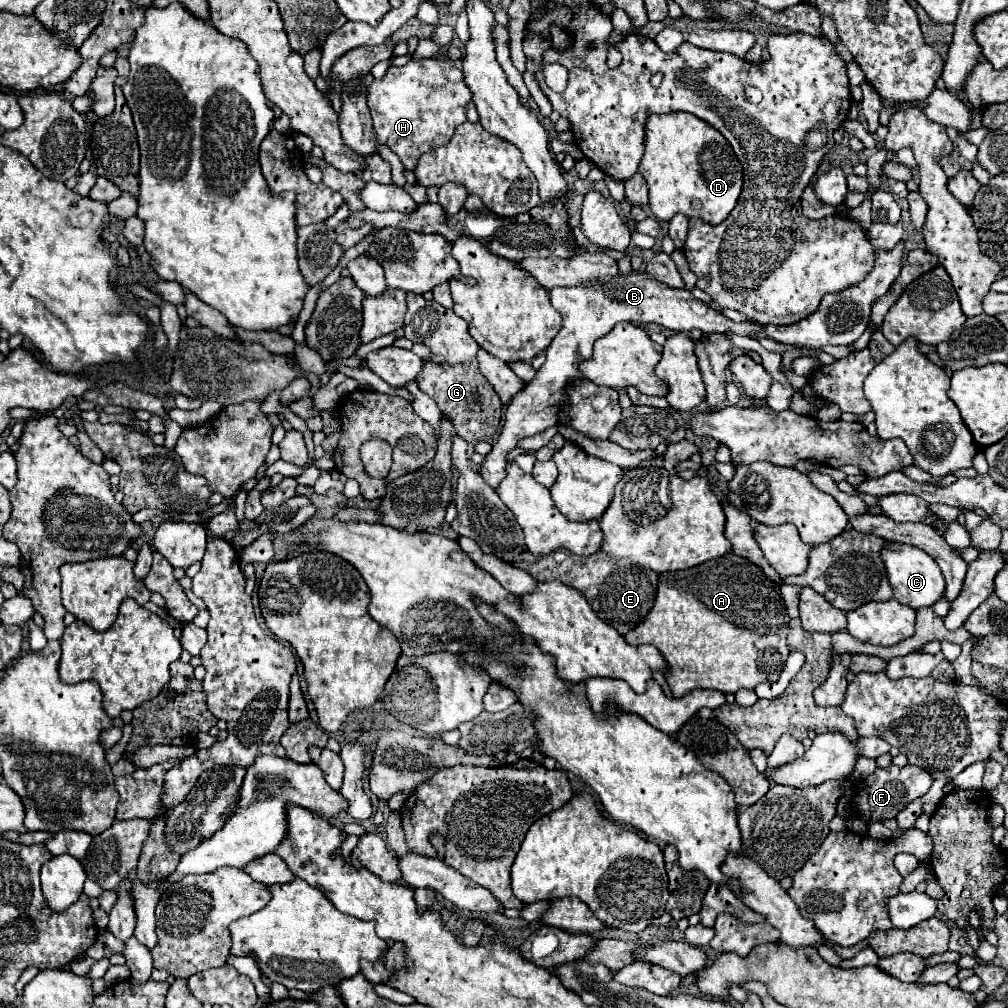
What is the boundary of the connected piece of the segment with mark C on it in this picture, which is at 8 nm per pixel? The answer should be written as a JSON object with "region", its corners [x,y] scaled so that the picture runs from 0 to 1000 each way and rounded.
{"region":[[[881,538],[875,548],[873,554],[879,562],[879,569],[881,569],[881,577],[887,583],[887,593],[893,599],[901,599],[907,605],[915,603],[915,601],[925,601],[927,597],[931,597],[931,593],[937,587],[937,571],[933,562],[929,560],[929,556],[919,550],[917,546],[903,542],[903,540],[893,540],[893,538]]]}

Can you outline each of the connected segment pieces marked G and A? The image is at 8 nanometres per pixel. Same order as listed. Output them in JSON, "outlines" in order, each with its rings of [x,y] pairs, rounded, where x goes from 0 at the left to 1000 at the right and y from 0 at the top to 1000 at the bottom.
{"outlines":[[[[472,357],[452,363],[421,359],[421,365],[417,367],[417,373],[413,373],[413,379],[435,401],[437,409],[448,417],[454,433],[462,438],[484,437],[492,429],[498,415],[498,399],[492,393],[488,381],[484,381],[484,377],[476,371]]],[[[724,548],[716,554],[702,556],[683,565],[655,569],[653,591],[647,607],[643,607],[643,611],[619,633],[629,641],[649,639],[661,651],[665,661],[661,675],[671,692],[677,692],[690,683],[730,688],[734,683],[748,685],[756,677],[772,675],[784,649],[780,641],[782,617],[784,611],[780,607],[780,597],[774,591],[772,579],[762,573],[754,562]]]]}

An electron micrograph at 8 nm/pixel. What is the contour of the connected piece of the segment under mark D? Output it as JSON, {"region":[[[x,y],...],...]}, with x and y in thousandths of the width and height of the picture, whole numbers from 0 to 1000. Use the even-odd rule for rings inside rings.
{"region":[[[667,111],[667,113],[647,113],[641,121],[641,151],[635,161],[633,171],[641,177],[645,187],[645,208],[653,218],[665,218],[669,212],[679,212],[683,216],[694,216],[702,222],[714,222],[722,216],[730,204],[736,190],[736,165],[722,143],[722,139],[704,123],[688,113]]]}

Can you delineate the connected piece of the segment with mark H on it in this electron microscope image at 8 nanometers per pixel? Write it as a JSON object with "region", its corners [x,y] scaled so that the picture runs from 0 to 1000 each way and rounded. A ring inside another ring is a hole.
{"region":[[[427,58],[427,60],[407,60],[399,67],[385,67],[379,79],[371,79],[365,87],[365,107],[371,119],[371,131],[375,143],[387,145],[395,157],[401,161],[401,167],[411,169],[415,157],[435,145],[440,145],[448,139],[452,125],[462,121],[462,105],[468,101],[468,91],[460,83],[460,73],[446,60]]]}

